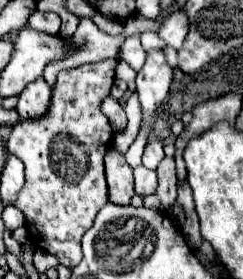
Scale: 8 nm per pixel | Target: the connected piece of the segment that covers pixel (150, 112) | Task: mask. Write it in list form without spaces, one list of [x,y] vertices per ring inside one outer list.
[[[152,50],[146,56],[146,64],[136,76],[136,86],[138,86],[138,96],[140,96],[140,106],[142,106],[142,126],[140,134],[134,140],[134,144],[126,152],[126,160],[130,162],[132,168],[140,164],[142,150],[148,142],[148,136],[152,132],[152,124],[158,118],[158,108],[168,96],[172,82],[172,68],[168,66],[164,52],[162,50]]]

